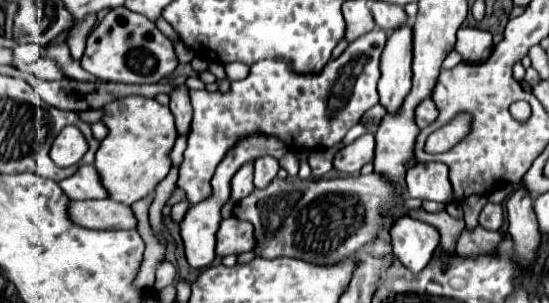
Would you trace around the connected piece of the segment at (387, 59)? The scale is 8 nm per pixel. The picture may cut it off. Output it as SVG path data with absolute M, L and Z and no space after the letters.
M404 24L394 28L388 34L386 48L380 58L380 80L378 80L378 94L380 104L386 106L388 112L396 112L402 104L402 98L410 92L412 80L412 26Z

